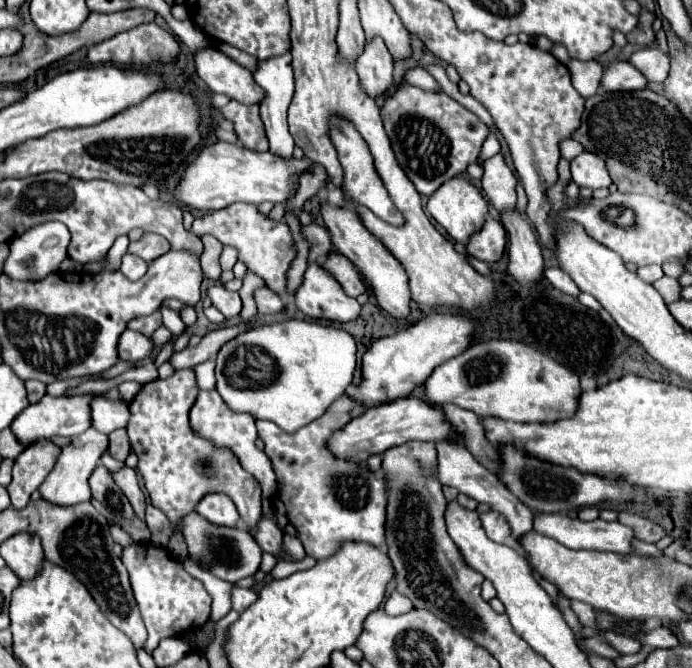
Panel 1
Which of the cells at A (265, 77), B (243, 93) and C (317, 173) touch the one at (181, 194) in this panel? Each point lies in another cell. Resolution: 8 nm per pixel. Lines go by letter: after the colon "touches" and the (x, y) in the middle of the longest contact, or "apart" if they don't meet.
A: touches (280, 154)
B: apart
C: touches (299, 182)

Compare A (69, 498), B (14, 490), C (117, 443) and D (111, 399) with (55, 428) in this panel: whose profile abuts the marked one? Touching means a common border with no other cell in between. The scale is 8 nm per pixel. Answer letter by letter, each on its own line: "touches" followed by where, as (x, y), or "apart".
A: touches (81, 433)
B: touches (36, 441)
C: apart
D: touches (89, 412)

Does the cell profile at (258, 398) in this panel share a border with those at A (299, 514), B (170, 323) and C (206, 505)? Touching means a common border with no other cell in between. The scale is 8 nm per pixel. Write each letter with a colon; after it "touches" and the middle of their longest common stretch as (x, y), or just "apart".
A: touches (302, 427)
B: apart
C: apart

